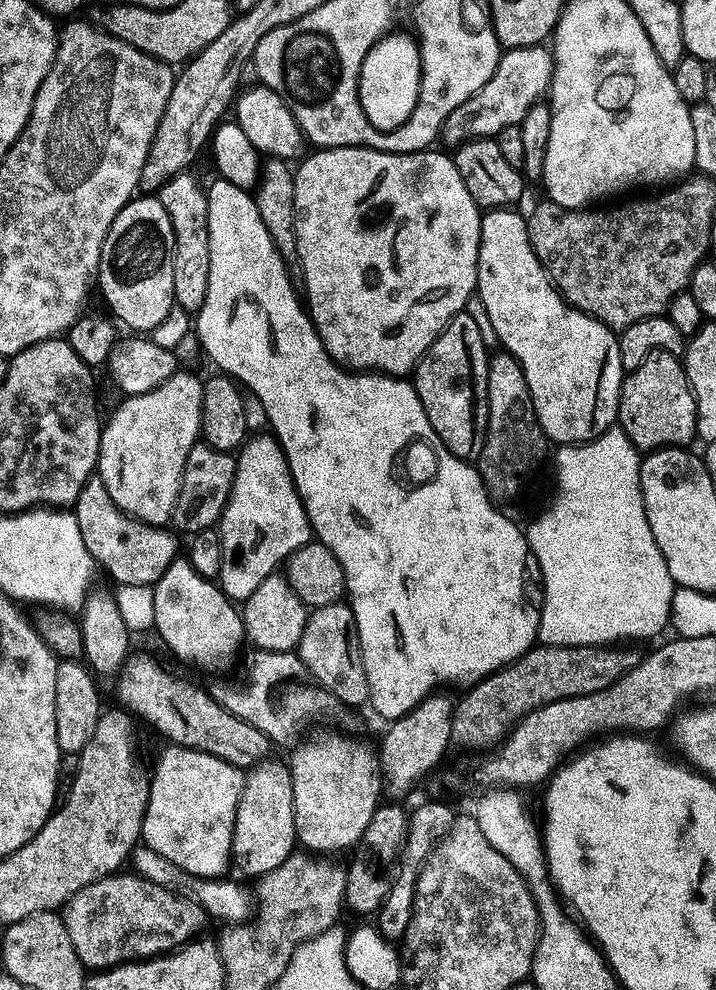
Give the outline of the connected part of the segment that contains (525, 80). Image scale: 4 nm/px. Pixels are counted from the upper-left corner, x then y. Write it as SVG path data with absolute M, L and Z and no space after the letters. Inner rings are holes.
M547 47L527 48L526 50L505 51L500 57L498 70L494 70L494 78L466 102L454 114L450 114L450 130L452 140L456 142L466 136L472 140L472 134L492 130L492 137L499 138L502 130L518 128L530 110L541 103L549 95L552 86L552 75L556 69L553 53ZM548 51L548 52L547 52Z

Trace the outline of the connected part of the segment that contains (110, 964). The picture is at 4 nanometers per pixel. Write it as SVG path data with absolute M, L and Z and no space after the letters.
M135 874L124 875L106 876L97 884L86 886L62 909L74 950L88 970L119 968L122 964L135 964L142 960L154 960L157 956L169 956L192 941L201 939L205 935L204 927L210 924L208 911L188 896L182 896L173 888L163 888Z

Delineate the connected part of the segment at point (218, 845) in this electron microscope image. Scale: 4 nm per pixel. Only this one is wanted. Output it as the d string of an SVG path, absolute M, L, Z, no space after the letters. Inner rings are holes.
M165 747L156 772L151 777L152 792L146 810L143 843L174 866L203 880L219 880L229 875L232 864L232 839L236 829L236 811L244 793L245 777L241 769L230 766L204 752L191 752L188 748Z

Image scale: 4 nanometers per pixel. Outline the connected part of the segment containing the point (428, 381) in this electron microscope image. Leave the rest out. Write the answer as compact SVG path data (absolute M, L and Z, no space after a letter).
M468 310L460 312L458 313L458 315L456 315L456 317L453 318L452 321L449 322L448 328L445 330L445 332L442 333L439 338L437 338L436 345L434 345L431 350L431 355L433 357L436 356L436 361L434 361L433 364L428 364L429 362L421 363L418 371L415 373L414 383L416 385L416 393L419 394L420 400L424 404L426 414L430 418L430 422L434 426L434 430L440 436L440 441L444 443L444 445L449 450L451 450L459 460L476 462L479 461L482 450L484 449L484 443L486 442L486 438L488 437L488 391L490 390L490 370L492 369L492 366L490 363L490 351L488 352L488 344L486 341L484 341L485 329L482 327L482 324L482 329L480 329L479 322L476 321L470 313L471 311Z

